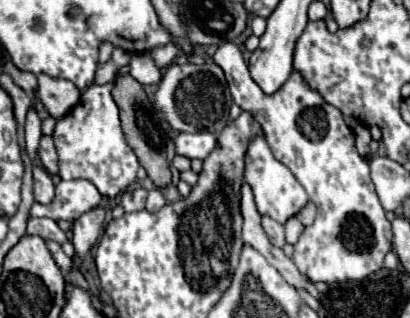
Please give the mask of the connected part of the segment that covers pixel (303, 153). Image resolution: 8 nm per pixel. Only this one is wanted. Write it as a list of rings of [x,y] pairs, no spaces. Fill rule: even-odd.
[[[223,43],[213,53],[213,61],[223,69],[225,79],[229,83],[233,101],[253,113],[257,123],[263,127],[265,139],[275,155],[283,165],[287,165],[293,175],[299,179],[299,183],[305,187],[309,199],[317,205],[317,219],[311,227],[305,227],[303,235],[299,237],[295,245],[293,261],[299,267],[301,273],[305,273],[311,281],[347,281],[347,279],[365,279],[367,275],[379,271],[383,267],[383,257],[391,251],[391,223],[385,217],[385,211],[379,203],[379,197],[375,193],[375,185],[369,177],[369,163],[355,151],[355,137],[353,131],[345,125],[343,113],[337,107],[331,107],[323,101],[323,97],[313,91],[305,79],[293,71],[293,75],[287,79],[287,83],[273,95],[265,95],[251,79],[247,63],[235,43]]]

